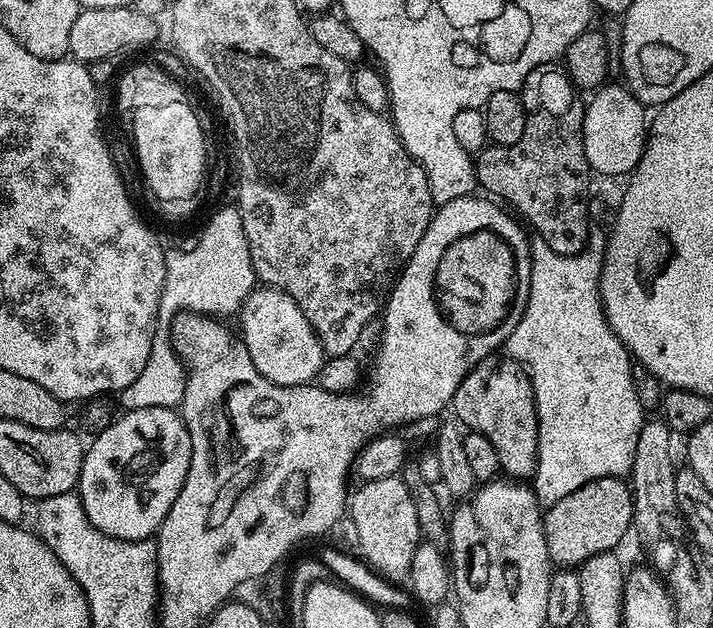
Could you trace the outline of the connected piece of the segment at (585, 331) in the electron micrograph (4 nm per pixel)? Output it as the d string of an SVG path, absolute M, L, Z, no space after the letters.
M592 222L588 225L588 242L584 250L573 256L563 256L557 252L545 251L544 276L534 270L530 274L530 294L526 302L526 310L522 314L522 322L514 326L514 334L510 334L506 345L506 355L516 360L523 368L524 373L532 380L532 389L536 399L536 413L538 414L538 454L536 455L536 471L534 473L534 491L541 505L547 506L566 498L566 494L574 494L582 486L607 476L627 477L632 469L635 451L637 449L639 431L646 421L646 411L639 405L638 395L635 394L634 382L631 381L631 366L634 363L628 348L612 332L611 326L604 313L604 304L600 301L600 275L604 265L604 251L608 245L609 229L603 223Z

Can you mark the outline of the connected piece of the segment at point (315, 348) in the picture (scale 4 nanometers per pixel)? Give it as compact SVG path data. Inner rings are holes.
M267 286L253 288L240 307L239 320L239 335L246 350L250 350L250 362L258 366L258 374L262 374L262 378L285 388L312 384L319 377L320 368L326 359L324 347L320 345L320 339L306 314L298 302L290 298L290 294Z

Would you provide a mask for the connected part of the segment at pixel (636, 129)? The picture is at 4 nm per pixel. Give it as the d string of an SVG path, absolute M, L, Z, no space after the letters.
M613 82L601 85L587 101L583 118L583 150L589 169L594 174L629 174L644 153L647 127L644 124L646 106L625 85Z

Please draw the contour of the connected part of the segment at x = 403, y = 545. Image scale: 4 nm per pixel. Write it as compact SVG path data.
M399 475L366 480L359 486L350 496L350 516L352 512L356 540L360 543L359 555L384 579L403 585L410 574L410 562L414 562L414 550L422 543L414 501Z

